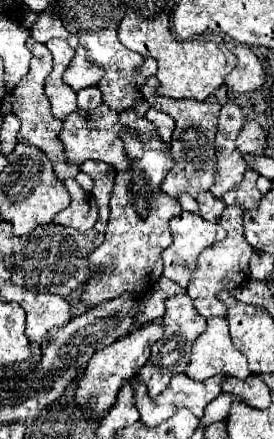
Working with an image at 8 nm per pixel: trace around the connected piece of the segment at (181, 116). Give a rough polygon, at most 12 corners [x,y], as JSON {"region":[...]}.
{"region":[[156,94],[143,98],[173,116],[173,168],[161,192],[193,198],[217,178],[215,134],[221,106]]}

